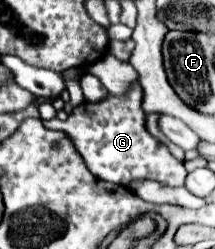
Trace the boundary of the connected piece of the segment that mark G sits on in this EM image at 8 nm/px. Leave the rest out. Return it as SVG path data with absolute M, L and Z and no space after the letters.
M135 85L127 97L115 97L107 95L99 103L81 103L77 105L71 115L65 121L49 119L45 121L47 129L65 131L79 153L83 155L83 161L87 169L109 183L117 185L129 185L139 179L157 181L167 187L181 187L185 181L185 167L181 161L177 161L169 149L159 143L149 131L145 129L145 113L141 109L141 87Z

